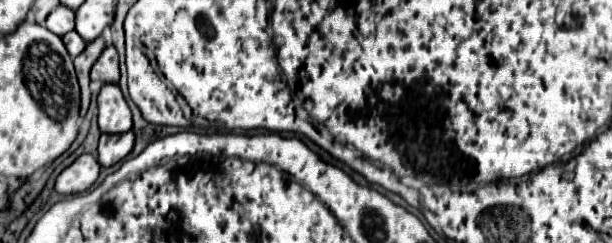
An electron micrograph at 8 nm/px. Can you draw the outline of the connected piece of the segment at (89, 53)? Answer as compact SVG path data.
M99 36L97 40L89 42L87 48L75 58L75 70L77 70L77 78L79 78L79 86L81 86L81 116L85 116L87 108L89 108L89 100L91 100L89 70L95 64L95 60L101 56L103 48L105 48L105 40L103 40L103 36Z

